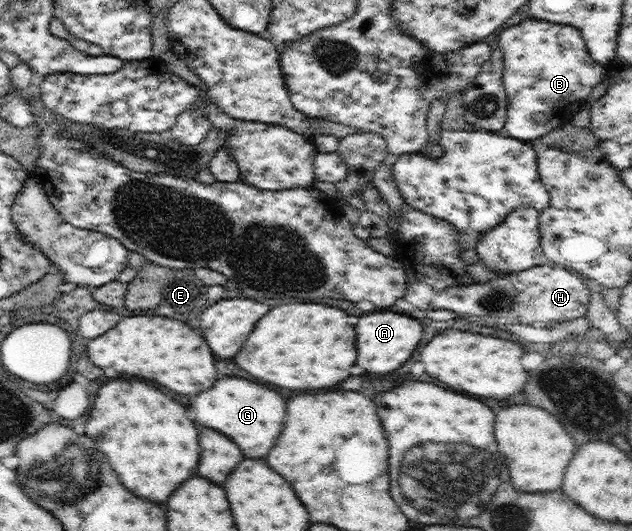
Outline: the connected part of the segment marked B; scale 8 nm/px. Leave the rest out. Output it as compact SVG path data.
M531 17L501 32L497 47L503 53L502 82L509 97L507 120L498 133L527 143L532 143L565 123L572 122L572 116L585 107L587 97L591 95L594 87L602 82L606 73L605 66L594 61L590 55L580 31L571 25Z

